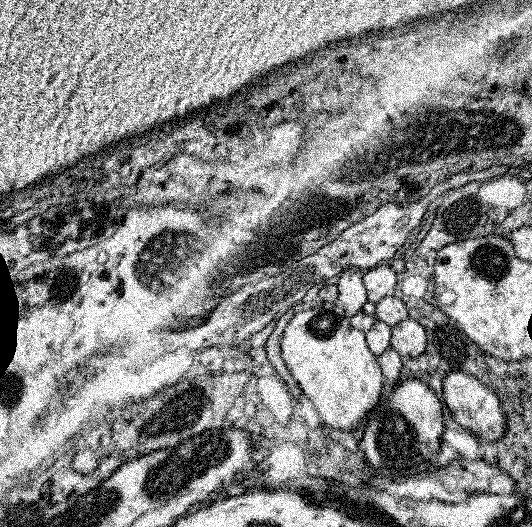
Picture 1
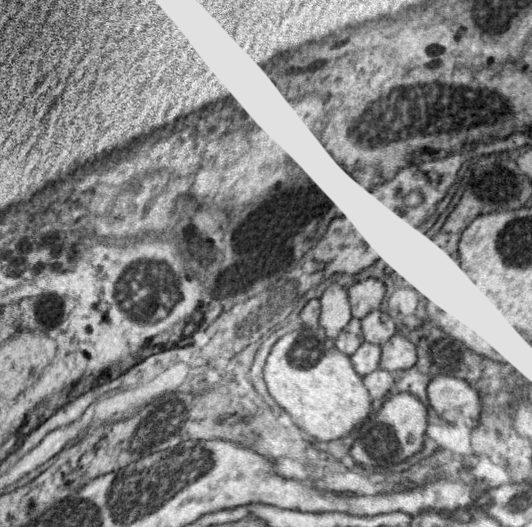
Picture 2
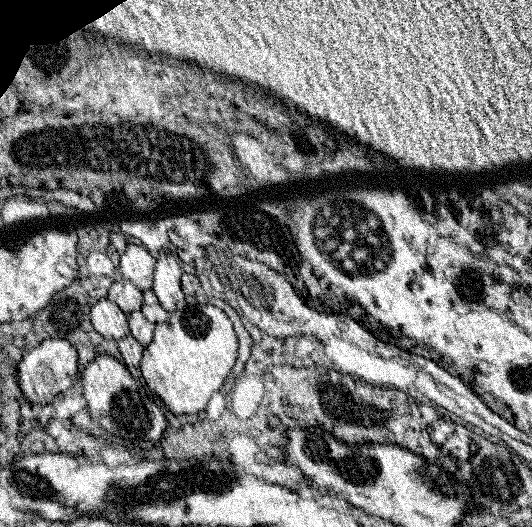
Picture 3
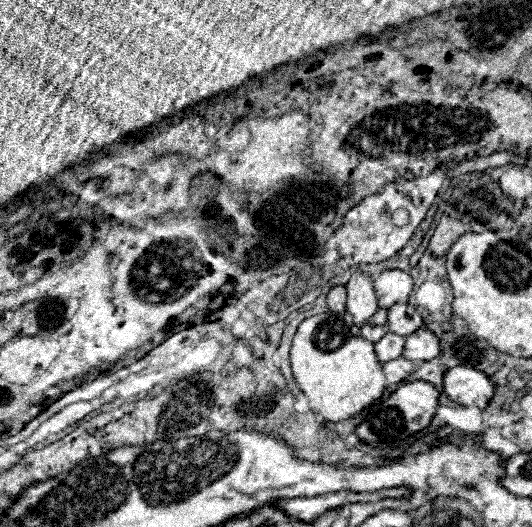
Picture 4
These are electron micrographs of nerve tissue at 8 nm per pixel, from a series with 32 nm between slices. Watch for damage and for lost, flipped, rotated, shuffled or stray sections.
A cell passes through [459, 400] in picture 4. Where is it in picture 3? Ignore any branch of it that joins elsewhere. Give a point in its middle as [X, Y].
[52, 368]

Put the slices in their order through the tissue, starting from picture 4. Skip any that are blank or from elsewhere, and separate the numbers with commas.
4, 2, 1, 3

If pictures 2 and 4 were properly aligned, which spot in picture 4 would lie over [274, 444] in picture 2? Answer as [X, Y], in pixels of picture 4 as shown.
[290, 432]

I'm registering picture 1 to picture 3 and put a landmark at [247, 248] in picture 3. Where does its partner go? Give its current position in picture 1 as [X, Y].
[266, 271]

